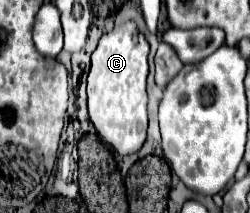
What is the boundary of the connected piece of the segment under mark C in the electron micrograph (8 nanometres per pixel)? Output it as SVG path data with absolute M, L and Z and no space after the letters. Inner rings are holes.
M124 22L100 38L88 72L88 114L98 136L122 156L138 152L146 140L146 76L148 42L134 22Z

